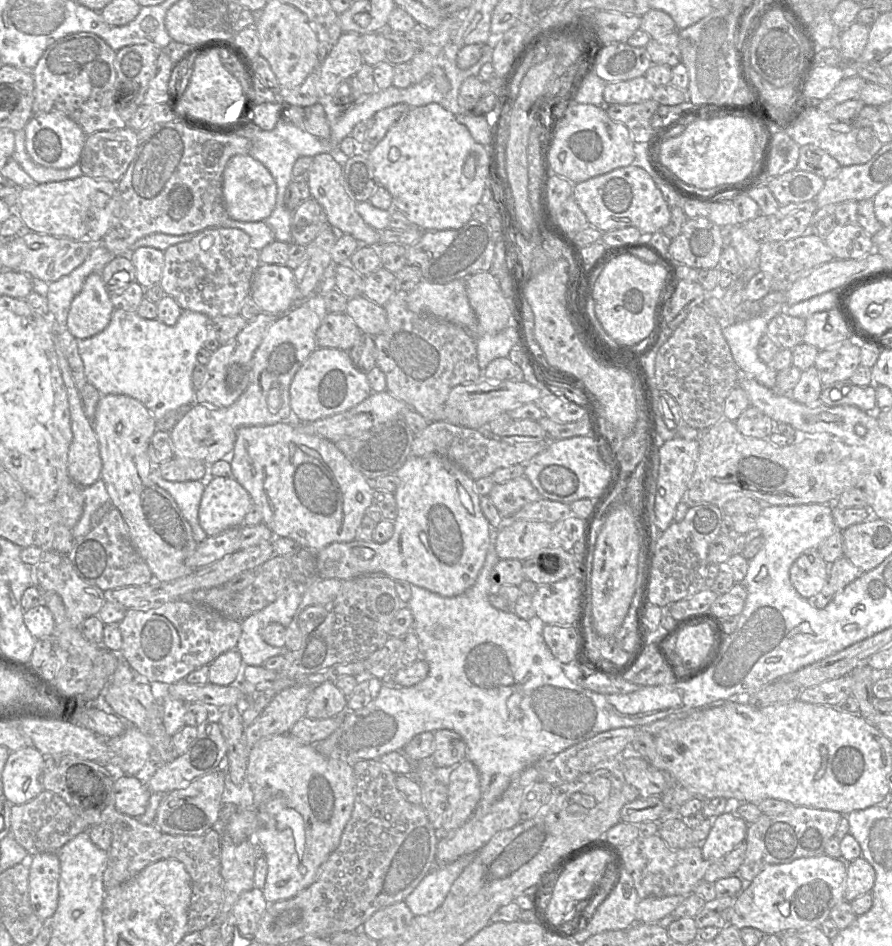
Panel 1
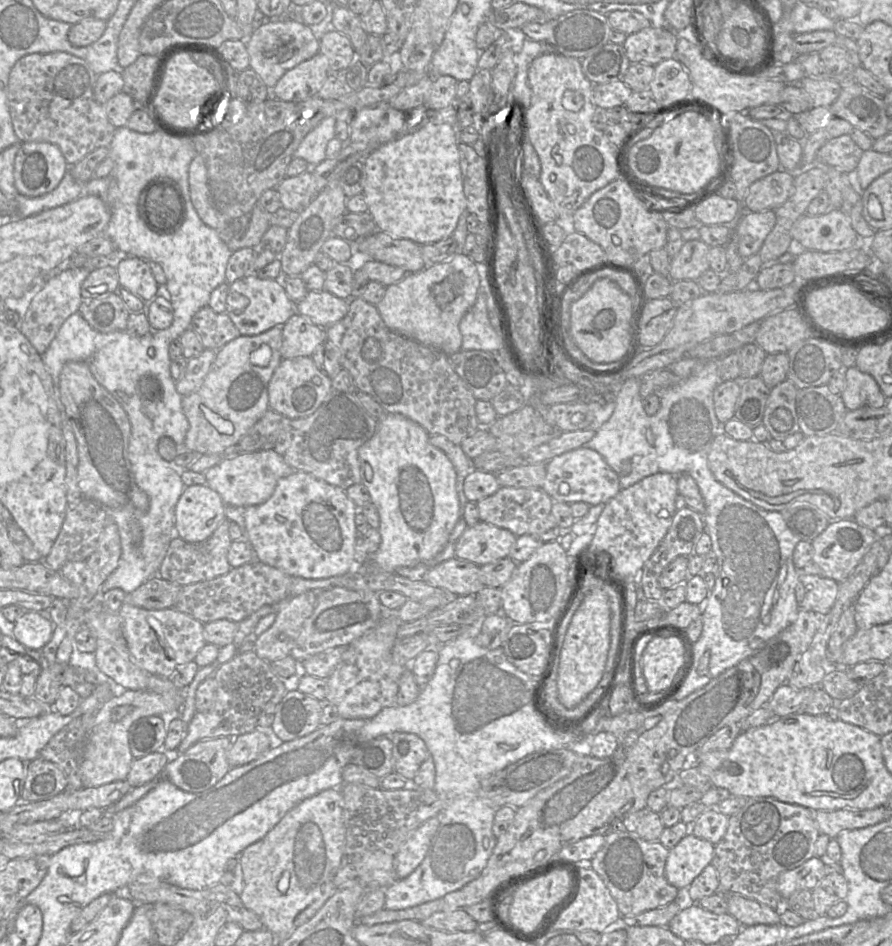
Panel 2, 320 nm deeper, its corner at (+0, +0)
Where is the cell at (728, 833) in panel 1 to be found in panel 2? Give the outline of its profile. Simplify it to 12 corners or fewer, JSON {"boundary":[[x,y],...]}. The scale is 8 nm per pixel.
{"boundary":[[686,835],[669,850],[667,881],[682,889],[711,864],[715,845]]}

